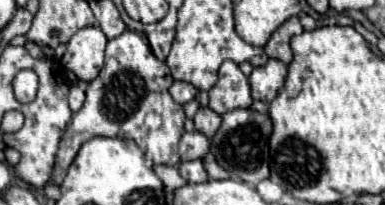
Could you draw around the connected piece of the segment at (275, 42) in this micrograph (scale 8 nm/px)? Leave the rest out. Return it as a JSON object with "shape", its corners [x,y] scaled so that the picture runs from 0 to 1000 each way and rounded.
{"shape":[[[771,78],[751,88],[745,107],[735,107],[735,117],[704,166],[699,205],[688,215],[688,254],[694,254],[694,273],[699,273],[699,283],[719,283],[719,293],[751,312],[756,283],[761,283],[756,234],[751,234],[751,195],[756,195],[756,176],[782,166],[782,156],[787,156],[787,137],[782,137]]]}

